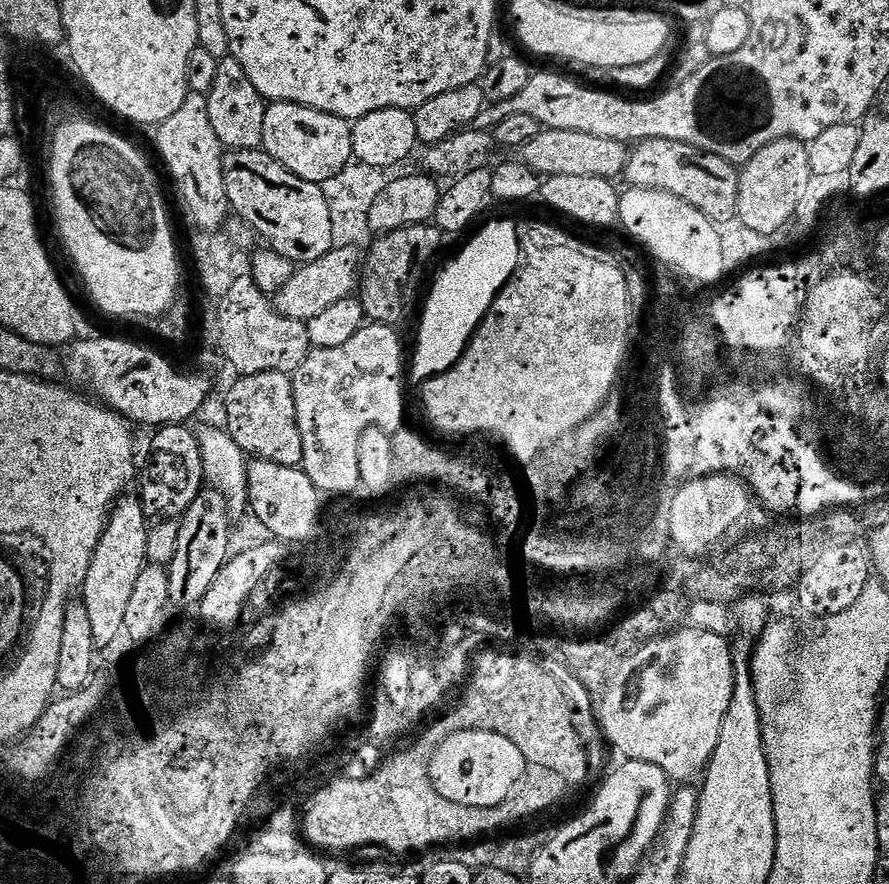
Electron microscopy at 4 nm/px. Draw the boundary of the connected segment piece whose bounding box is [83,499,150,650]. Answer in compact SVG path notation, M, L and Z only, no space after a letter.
M121 499L113 507L108 521L108 527L101 534L97 546L100 552L93 550L96 564L90 562L92 576L85 576L88 582L88 601L83 603L89 628L94 632L94 642L97 649L111 649L114 638L124 632L126 622L126 606L134 596L139 574L148 564L147 540L150 531L146 523L146 515L139 499Z

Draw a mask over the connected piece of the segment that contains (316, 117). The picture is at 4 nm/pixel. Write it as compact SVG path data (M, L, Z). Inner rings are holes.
M272 102L264 109L262 122L263 151L269 152L290 174L311 184L323 185L353 163L352 124L334 114L307 108L301 104Z

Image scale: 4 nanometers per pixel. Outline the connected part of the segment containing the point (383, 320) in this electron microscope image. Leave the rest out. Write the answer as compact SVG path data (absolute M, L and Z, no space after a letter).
M435 223L410 224L379 235L367 249L362 264L362 275L358 280L358 299L364 307L365 317L377 324L399 325L399 320L408 312L420 275L440 248L442 233Z

